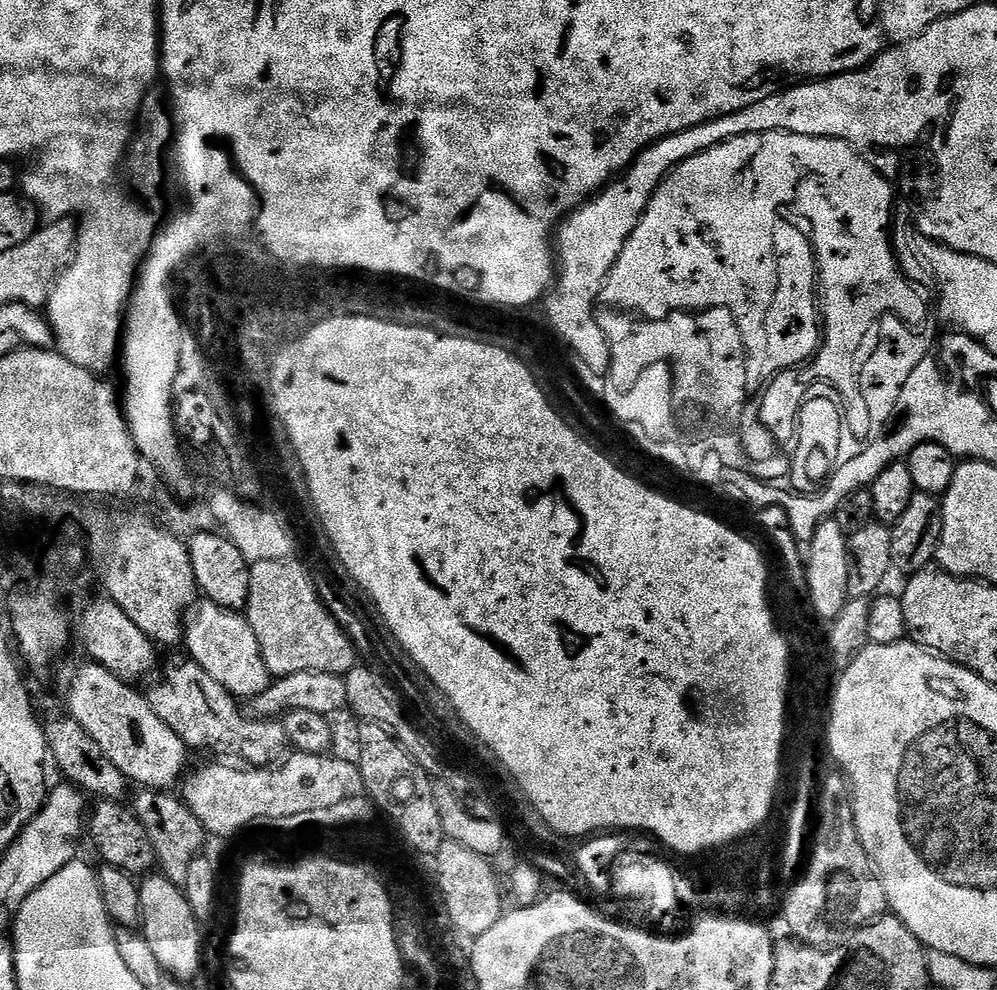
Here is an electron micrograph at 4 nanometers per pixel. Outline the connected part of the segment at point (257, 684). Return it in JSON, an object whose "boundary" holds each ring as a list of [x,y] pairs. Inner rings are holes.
{"boundary":[[[197,603],[184,625],[183,643],[188,644],[187,655],[233,697],[251,698],[268,689],[270,673],[260,653],[258,638],[254,638],[254,630],[248,625],[247,615],[216,604]]]}

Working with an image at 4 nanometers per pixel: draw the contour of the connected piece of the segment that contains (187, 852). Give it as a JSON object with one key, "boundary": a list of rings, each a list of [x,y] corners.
{"boundary":[[[140,790],[137,791],[136,801],[130,804],[136,821],[146,830],[148,840],[152,844],[155,863],[160,864],[159,871],[170,882],[183,885],[186,878],[188,863],[195,856],[201,855],[200,848],[206,841],[206,833],[202,822],[194,818],[194,814],[188,809],[179,795],[168,790]]]}

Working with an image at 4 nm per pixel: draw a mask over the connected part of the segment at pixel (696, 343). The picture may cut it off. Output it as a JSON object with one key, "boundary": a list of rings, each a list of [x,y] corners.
{"boundary":[[[608,308],[599,309],[596,312],[596,321],[599,329],[606,337],[607,345],[610,346],[611,366],[604,384],[603,403],[618,402],[622,398],[628,398],[640,378],[656,368],[662,366],[668,372],[670,384],[670,428],[676,430],[674,412],[680,412],[682,406],[690,406],[690,402],[702,402],[710,408],[716,408],[720,416],[732,408],[736,412],[736,404],[740,404],[740,392],[744,392],[744,364],[740,364],[740,352],[744,347],[741,332],[738,330],[737,322],[728,308],[705,308],[702,311],[692,313],[685,310],[674,312],[662,320],[645,320],[633,318],[627,313],[611,310]]]}

